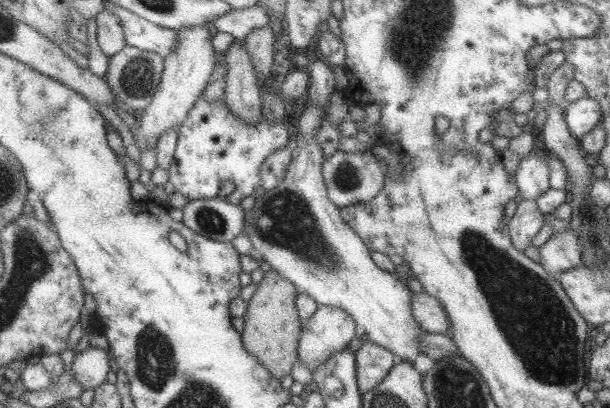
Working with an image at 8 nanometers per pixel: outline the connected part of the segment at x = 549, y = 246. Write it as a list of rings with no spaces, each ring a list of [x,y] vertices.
[[[561,232],[561,234],[551,236],[538,247],[538,250],[540,263],[553,276],[581,262],[578,237],[573,232]]]

